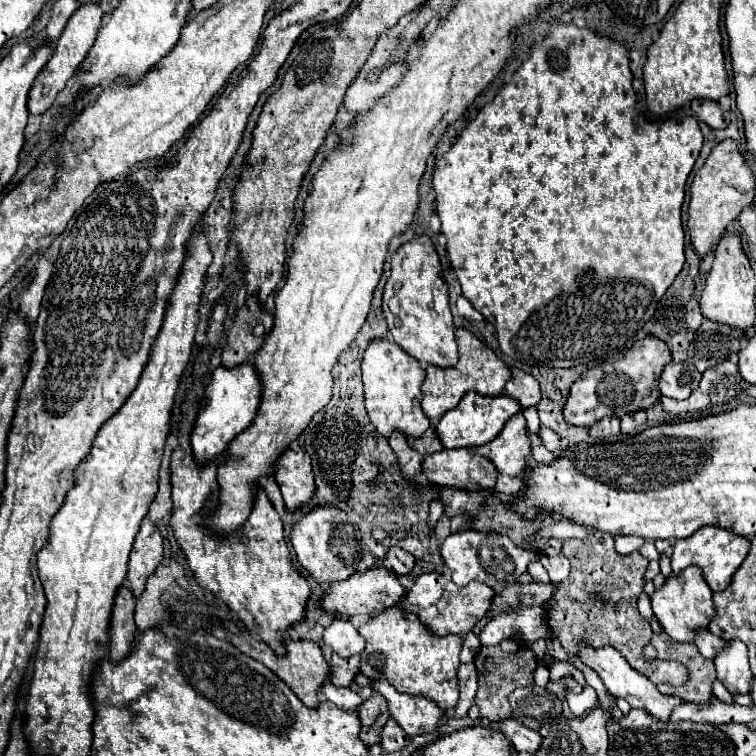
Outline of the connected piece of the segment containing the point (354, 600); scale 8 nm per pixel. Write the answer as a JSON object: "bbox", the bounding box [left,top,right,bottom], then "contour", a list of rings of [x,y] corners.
{"bbox":[322,567,406,617],"contour":[[[374,567],[374,569],[366,569],[364,573],[362,571],[356,571],[350,579],[346,579],[342,583],[332,583],[330,589],[328,589],[328,593],[322,597],[322,607],[326,611],[334,613],[334,615],[344,615],[344,617],[352,617],[352,615],[358,615],[358,613],[370,613],[370,615],[374,615],[374,613],[380,613],[380,611],[396,605],[404,597],[404,593],[406,591],[400,585],[398,575],[394,575],[394,571],[390,571],[386,567]]]}

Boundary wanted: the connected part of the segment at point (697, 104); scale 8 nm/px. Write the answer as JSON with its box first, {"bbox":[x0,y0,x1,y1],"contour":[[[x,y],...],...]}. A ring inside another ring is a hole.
{"bbox":[692,99,726,129],"contour":[[[696,99],[696,101],[692,101],[692,111],[698,115],[698,119],[702,119],[712,129],[724,129],[726,127],[724,113],[716,101]]]}

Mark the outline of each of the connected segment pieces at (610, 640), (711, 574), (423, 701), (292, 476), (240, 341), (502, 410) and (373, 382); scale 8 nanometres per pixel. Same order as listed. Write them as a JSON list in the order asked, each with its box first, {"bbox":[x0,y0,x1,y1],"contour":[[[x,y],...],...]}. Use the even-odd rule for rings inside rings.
[{"bbox":[548,531,688,685],"contour":[[[594,531],[586,541],[566,539],[562,547],[564,555],[572,563],[570,575],[558,583],[558,591],[550,599],[554,611],[548,613],[548,625],[560,637],[560,643],[570,655],[578,653],[578,641],[584,639],[592,647],[612,645],[626,661],[636,667],[642,675],[650,677],[656,685],[684,685],[688,681],[688,669],[676,661],[646,659],[644,647],[650,643],[652,627],[640,615],[636,601],[644,591],[644,573],[648,569],[648,559],[638,551],[630,555],[620,555],[614,549],[614,537],[610,533]]]},{"bbox":[672,527,750,593],"contour":[[[700,527],[694,535],[676,541],[672,551],[672,571],[678,573],[690,565],[696,565],[702,569],[702,575],[708,587],[714,593],[718,593],[730,585],[732,575],[738,571],[738,567],[746,559],[748,549],[750,549],[750,543],[746,537],[738,537],[730,531],[722,531],[722,527]]]},{"bbox":[372,679,444,735],"contour":[[[378,679],[372,685],[374,691],[382,693],[388,701],[392,717],[408,735],[432,733],[438,729],[438,723],[444,719],[444,709],[440,709],[432,699],[422,695],[398,693],[390,683]]]},{"bbox":[274,449,316,511],"contour":[[[288,449],[276,463],[274,479],[280,485],[288,511],[300,511],[312,501],[312,495],[316,493],[310,457],[304,451]]]},{"bbox":[222,295,272,367],"contour":[[[252,295],[246,299],[244,307],[238,309],[234,325],[228,331],[226,347],[222,349],[222,367],[236,367],[248,363],[254,353],[262,347],[268,333],[272,331],[272,315],[264,311],[258,303],[258,297]],[[254,329],[266,329],[264,335],[256,335]]]},{"bbox":[436,391,520,449],"contour":[[[474,391],[466,393],[462,397],[462,401],[458,403],[458,407],[450,409],[448,413],[442,415],[442,419],[436,425],[436,433],[442,441],[442,445],[446,449],[460,449],[460,447],[478,447],[478,445],[486,445],[492,439],[498,437],[498,433],[502,431],[504,423],[516,415],[520,411],[518,401],[510,399],[508,395],[502,397],[484,397],[478,395]]]},{"bbox":[362,339,430,439],"contour":[[[374,339],[364,351],[362,381],[368,417],[382,437],[388,439],[394,431],[402,431],[406,437],[414,439],[420,439],[424,435],[424,431],[430,427],[430,419],[420,409],[420,387],[424,383],[424,369],[414,357],[404,353],[398,345],[390,343],[388,339]]]}]

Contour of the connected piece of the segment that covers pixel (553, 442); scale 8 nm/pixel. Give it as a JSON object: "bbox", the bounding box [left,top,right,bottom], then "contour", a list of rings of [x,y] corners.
{"bbox":[540,425,564,453],"contour":[[[542,425],[542,429],[540,429],[540,439],[542,439],[544,447],[546,447],[546,449],[550,449],[552,453],[562,453],[562,451],[564,451],[564,447],[560,445],[562,437],[560,437],[560,435],[556,435],[554,431],[550,431],[550,429],[548,429],[548,427],[544,427],[544,425]]]}

